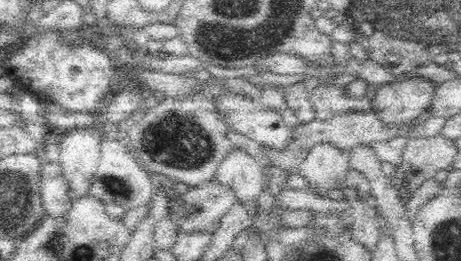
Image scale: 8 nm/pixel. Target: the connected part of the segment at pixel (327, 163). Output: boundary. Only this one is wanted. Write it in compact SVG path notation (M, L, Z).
M329 143L318 144L299 163L297 173L307 187L322 195L335 189L351 169L348 160L347 151L340 151Z

